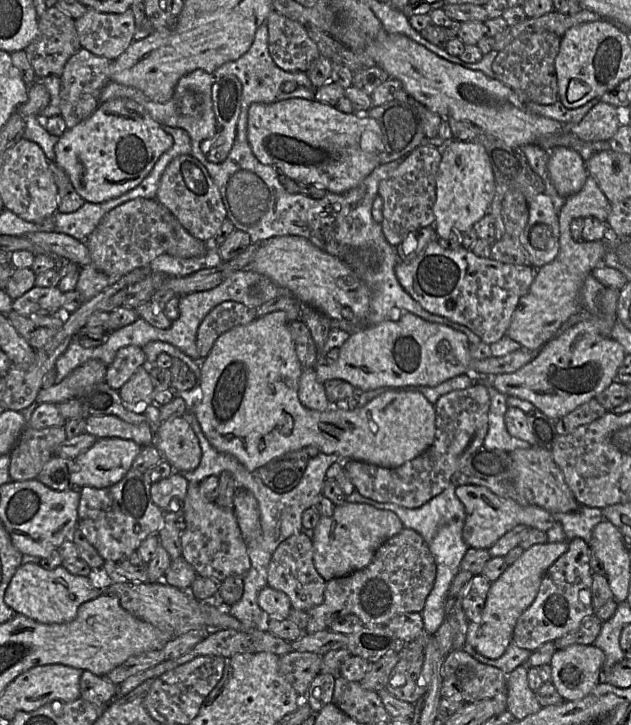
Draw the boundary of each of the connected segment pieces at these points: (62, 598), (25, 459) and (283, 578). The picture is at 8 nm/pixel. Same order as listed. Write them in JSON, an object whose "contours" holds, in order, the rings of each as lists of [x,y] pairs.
{"contours":[[[[21,564],[13,575],[4,595],[5,604],[17,614],[22,614],[43,624],[68,623],[73,621],[78,608],[85,602],[102,594],[94,577],[77,576],[69,573],[62,565],[52,570],[39,564]]],[[[26,426],[9,453],[11,481],[36,479],[43,466],[67,439],[64,426],[34,429]]],[[[301,532],[279,544],[268,566],[267,583],[269,587],[284,592],[289,597],[292,608],[307,612],[322,604],[326,581],[314,566],[312,536]]]]}

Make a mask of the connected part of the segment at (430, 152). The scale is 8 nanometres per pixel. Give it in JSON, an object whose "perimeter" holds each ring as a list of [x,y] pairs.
{"perimeter":[[[430,145],[418,146],[379,183],[378,195],[383,200],[381,226],[390,245],[395,247],[410,232],[435,224],[433,206],[436,201],[436,174],[442,158],[441,150]]]}

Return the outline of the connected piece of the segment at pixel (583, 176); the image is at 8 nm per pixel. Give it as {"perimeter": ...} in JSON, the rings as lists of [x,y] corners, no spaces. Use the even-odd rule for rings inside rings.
{"perimeter":[[[564,146],[555,147],[549,152],[547,169],[553,186],[564,198],[578,193],[589,176],[582,156]]]}

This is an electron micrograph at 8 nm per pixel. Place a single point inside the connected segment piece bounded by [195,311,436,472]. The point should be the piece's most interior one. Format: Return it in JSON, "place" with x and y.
{"place":[248,407]}

